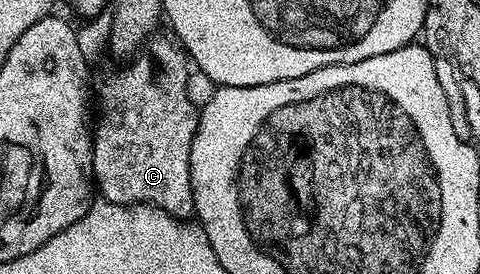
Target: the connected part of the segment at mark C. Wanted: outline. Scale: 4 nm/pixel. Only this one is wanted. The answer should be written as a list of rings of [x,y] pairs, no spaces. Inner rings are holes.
[[[155,37],[144,52],[126,64],[131,66],[116,71],[102,86],[102,111],[97,111],[96,125],[93,127],[94,181],[97,193],[105,201],[121,206],[155,206],[168,212],[173,218],[186,220],[194,214],[190,153],[200,110],[192,104],[192,100],[188,100],[188,76],[191,67],[188,65],[186,51],[177,41],[162,37]],[[152,56],[158,60],[154,74],[148,62]]]

